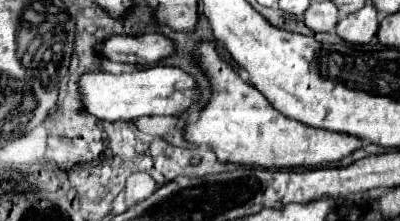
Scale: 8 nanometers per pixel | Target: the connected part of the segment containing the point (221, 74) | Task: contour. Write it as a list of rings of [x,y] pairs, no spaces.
[[[211,44],[199,46],[199,60],[207,76],[213,78],[213,98],[199,114],[199,120],[185,126],[185,138],[195,146],[209,144],[221,162],[261,168],[313,168],[339,162],[363,148],[363,142],[351,134],[311,128],[279,114],[257,88],[245,84],[243,78],[219,58]]]

